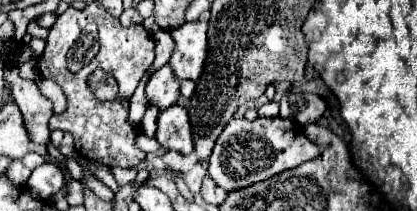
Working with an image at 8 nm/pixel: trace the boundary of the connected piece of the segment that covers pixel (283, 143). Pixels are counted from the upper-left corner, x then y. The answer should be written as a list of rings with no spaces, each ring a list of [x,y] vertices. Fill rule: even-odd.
[[[232,118],[228,126],[222,130],[212,154],[210,154],[210,178],[222,186],[226,192],[232,190],[242,190],[246,186],[252,186],[256,182],[264,182],[284,170],[296,168],[298,164],[306,160],[318,158],[320,150],[316,144],[312,144],[304,128],[292,130],[294,124],[290,120],[282,118],[256,118],[256,120],[246,120],[246,118]]]

